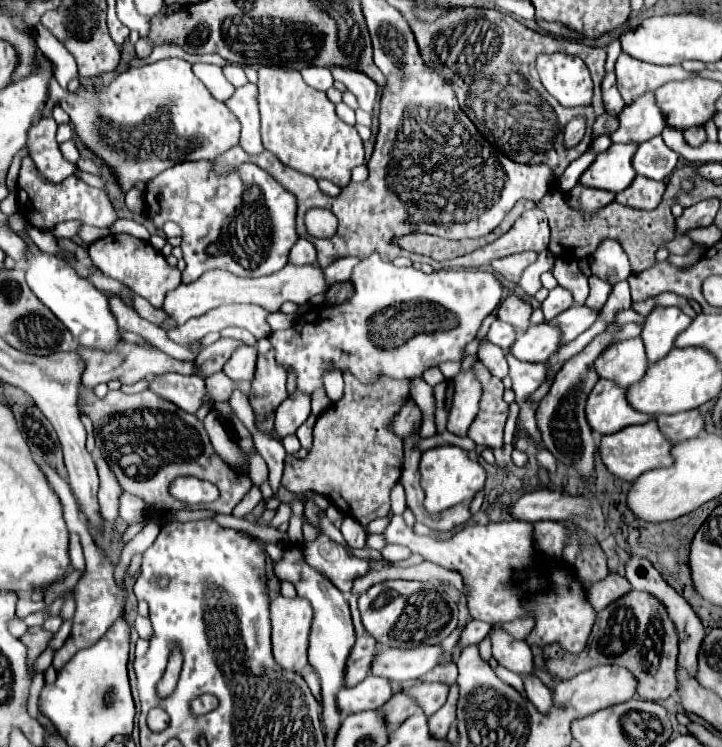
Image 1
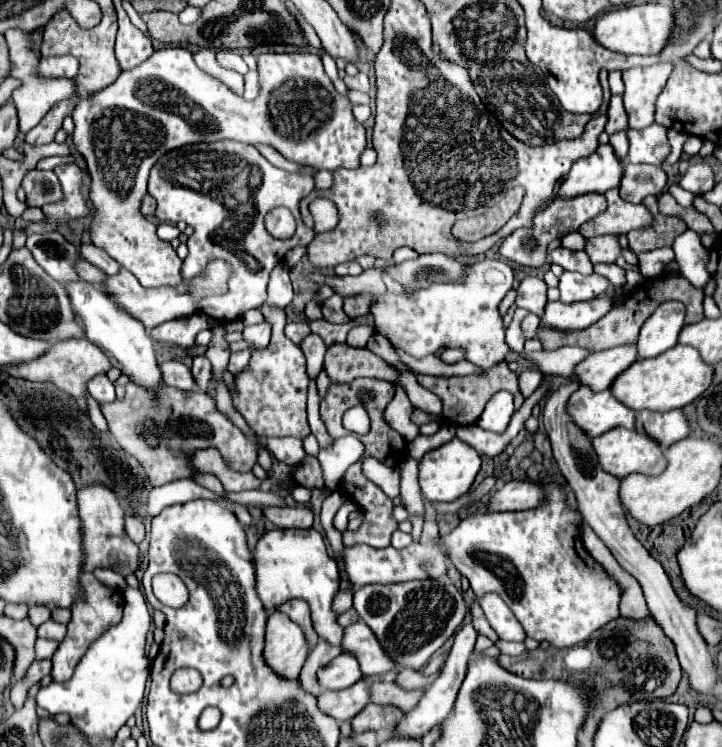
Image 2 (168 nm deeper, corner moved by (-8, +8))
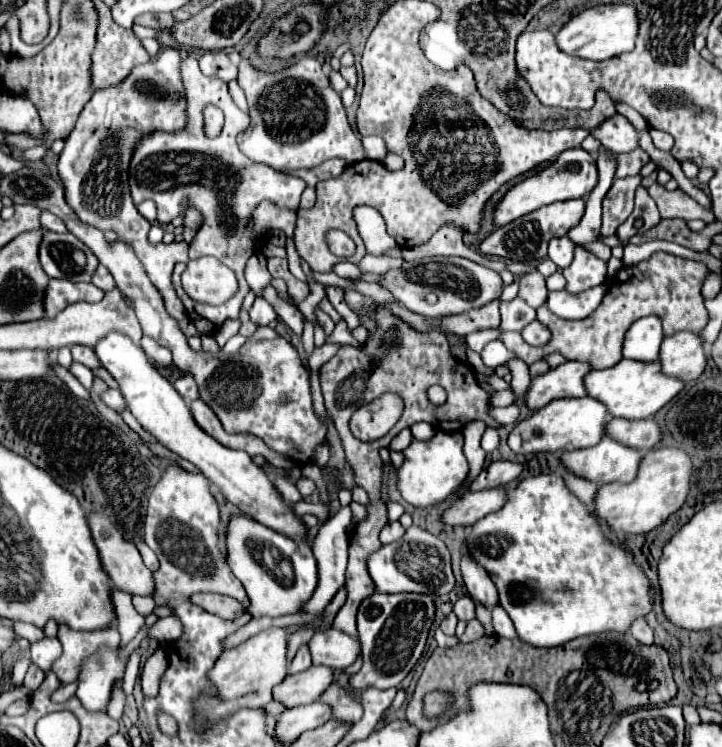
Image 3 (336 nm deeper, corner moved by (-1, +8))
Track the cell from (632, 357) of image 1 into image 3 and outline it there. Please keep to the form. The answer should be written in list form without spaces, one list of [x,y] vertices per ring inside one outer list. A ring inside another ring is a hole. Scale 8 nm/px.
[[[564,362],[562,366],[550,368],[540,376],[532,376],[532,382],[524,394],[524,404],[530,410],[540,410],[556,398],[582,398],[586,390],[582,386],[582,376],[590,370],[586,362]]]

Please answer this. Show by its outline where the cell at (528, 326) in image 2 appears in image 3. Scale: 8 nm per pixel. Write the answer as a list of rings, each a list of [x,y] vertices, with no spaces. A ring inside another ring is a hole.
[[[534,320],[534,322],[530,322],[530,324],[522,330],[522,338],[524,338],[530,346],[544,346],[544,344],[548,344],[548,340],[550,340],[550,330],[548,330],[544,324],[540,324],[538,320]]]

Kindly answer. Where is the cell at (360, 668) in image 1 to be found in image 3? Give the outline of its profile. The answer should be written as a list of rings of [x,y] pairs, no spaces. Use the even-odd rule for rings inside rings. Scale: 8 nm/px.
[[[310,666],[310,670],[294,676],[286,676],[272,690],[272,698],[286,708],[310,704],[330,686],[332,670],[326,666]]]

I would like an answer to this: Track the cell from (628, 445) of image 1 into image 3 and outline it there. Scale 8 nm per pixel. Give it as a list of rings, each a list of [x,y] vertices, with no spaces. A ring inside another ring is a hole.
[[[606,436],[592,448],[572,450],[560,456],[560,464],[570,474],[578,474],[580,478],[596,484],[632,482],[636,478],[640,460],[642,452],[622,446]]]

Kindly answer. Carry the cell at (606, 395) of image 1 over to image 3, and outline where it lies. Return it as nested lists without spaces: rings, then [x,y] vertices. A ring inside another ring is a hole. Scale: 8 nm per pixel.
[[[560,398],[534,412],[528,420],[522,420],[514,426],[508,436],[508,446],[514,454],[532,454],[532,452],[556,452],[556,450],[578,450],[590,448],[600,442],[604,436],[604,422],[608,418],[606,408],[590,398]]]

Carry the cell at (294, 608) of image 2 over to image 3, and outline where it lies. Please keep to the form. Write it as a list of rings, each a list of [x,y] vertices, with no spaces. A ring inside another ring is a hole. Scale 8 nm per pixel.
[[[304,644],[304,646],[298,650],[296,658],[292,660],[292,664],[290,664],[290,668],[288,668],[288,674],[304,672],[304,670],[308,670],[310,666],[312,666],[312,662],[310,662],[310,654],[308,654],[308,646]]]

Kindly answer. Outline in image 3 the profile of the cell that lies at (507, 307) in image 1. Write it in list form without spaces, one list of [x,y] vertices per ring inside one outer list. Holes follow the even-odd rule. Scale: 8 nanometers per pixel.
[[[540,272],[524,274],[520,278],[520,292],[518,292],[518,296],[522,296],[528,302],[528,306],[540,308],[546,302],[546,298],[548,298],[546,278]]]

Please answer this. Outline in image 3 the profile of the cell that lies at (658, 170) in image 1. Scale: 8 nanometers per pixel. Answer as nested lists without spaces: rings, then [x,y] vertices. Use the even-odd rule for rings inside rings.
[[[614,114],[614,116],[602,120],[596,128],[590,130],[590,134],[604,148],[608,148],[616,154],[632,152],[634,148],[638,148],[638,132],[622,114]]]

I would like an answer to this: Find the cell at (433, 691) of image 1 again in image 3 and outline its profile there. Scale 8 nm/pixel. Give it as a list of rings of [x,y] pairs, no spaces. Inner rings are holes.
[[[332,684],[330,690],[324,690],[318,700],[332,708],[332,718],[338,720],[338,722],[356,724],[362,716],[362,702],[354,700],[348,694],[348,690],[340,688],[338,684]]]

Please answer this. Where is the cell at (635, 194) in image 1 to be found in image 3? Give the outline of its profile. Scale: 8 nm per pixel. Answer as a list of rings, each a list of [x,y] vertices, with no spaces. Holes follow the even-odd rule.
[[[628,176],[622,180],[614,180],[602,202],[602,236],[610,236],[616,228],[632,214],[634,208],[634,192],[640,186],[640,176]]]

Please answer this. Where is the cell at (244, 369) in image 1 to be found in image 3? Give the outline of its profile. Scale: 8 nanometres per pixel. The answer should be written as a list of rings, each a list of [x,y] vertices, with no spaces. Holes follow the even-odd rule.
[[[256,298],[250,308],[250,318],[260,326],[268,326],[272,320],[276,320],[276,312],[264,298]]]

